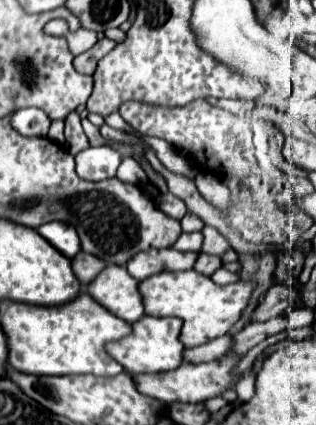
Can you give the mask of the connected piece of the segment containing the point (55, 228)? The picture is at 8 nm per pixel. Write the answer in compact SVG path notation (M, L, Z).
M48 222L38 228L38 234L42 234L56 250L60 250L64 256L72 258L76 256L80 248L80 238L72 226L66 226L64 222Z

